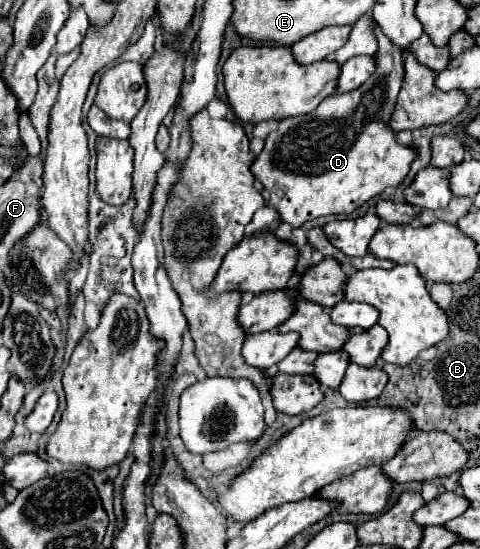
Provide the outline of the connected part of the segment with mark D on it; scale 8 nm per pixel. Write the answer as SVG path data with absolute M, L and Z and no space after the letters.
M373 23L373 33L377 37L379 49L375 53L375 73L369 77L369 81L351 93L339 93L335 97L323 99L319 107L307 115L281 119L279 127L265 139L265 147L251 167L253 175L257 181L261 181L269 195L267 203L277 211L279 219L291 227L299 227L305 221L321 215L349 215L371 197L401 185L411 161L417 157L415 149L399 145L393 131L387 129L387 121L393 113L403 83L403 49L383 35L377 23Z

